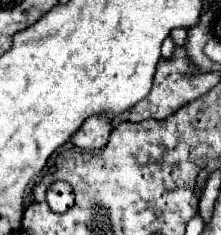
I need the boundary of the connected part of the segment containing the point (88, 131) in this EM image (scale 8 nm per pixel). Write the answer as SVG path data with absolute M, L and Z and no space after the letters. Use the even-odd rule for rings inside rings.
M93 115L93 119L87 119L81 125L81 131L77 131L71 139L73 145L79 149L87 151L97 151L103 149L105 143L109 141L109 133L113 129L113 121L107 115Z

